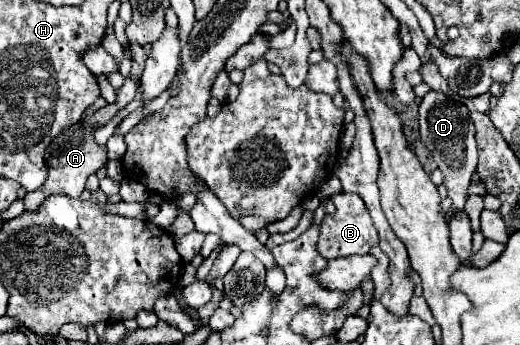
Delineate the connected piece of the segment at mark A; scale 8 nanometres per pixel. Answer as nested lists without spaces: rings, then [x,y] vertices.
[[[82,122],[66,128],[58,138],[52,140],[52,144],[48,148],[48,154],[46,154],[46,160],[48,160],[48,166],[50,166],[48,178],[46,178],[46,182],[44,182],[44,186],[40,190],[36,190],[34,194],[26,194],[24,196],[24,208],[26,208],[26,212],[38,212],[38,208],[42,206],[42,202],[48,196],[52,196],[52,194],[66,194],[66,196],[72,196],[72,198],[80,198],[88,176],[96,174],[108,162],[106,148],[100,148],[96,144],[94,130],[84,128]]]

